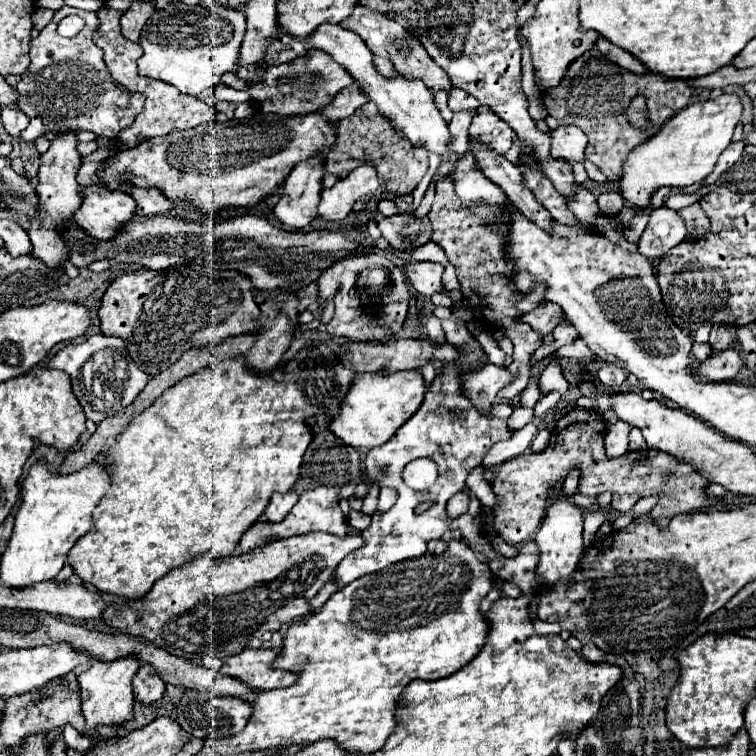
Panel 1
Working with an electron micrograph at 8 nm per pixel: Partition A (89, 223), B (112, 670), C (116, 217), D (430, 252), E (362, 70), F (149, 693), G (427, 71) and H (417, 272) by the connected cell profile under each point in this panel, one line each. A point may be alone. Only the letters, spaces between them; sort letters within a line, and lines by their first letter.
A C
B
D
E
F
G
H

